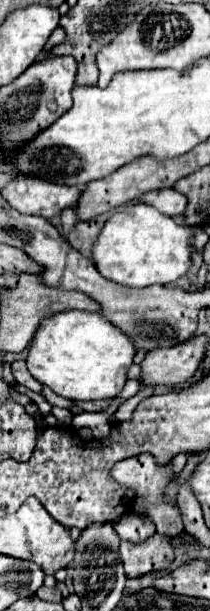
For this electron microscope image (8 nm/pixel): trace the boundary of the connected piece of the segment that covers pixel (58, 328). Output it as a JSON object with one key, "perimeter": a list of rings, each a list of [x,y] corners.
{"perimeter":[[[61,311],[45,317],[29,345],[27,369],[57,395],[71,401],[113,399],[125,385],[125,373],[135,357],[135,347],[125,333],[101,313]]]}

